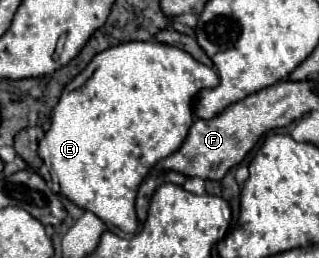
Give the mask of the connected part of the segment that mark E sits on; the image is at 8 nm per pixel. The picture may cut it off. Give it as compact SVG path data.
M132 41L110 47L98 53L88 67L64 87L52 111L52 125L40 141L38 153L42 153L42 159L50 163L58 175L64 197L84 211L96 213L104 223L124 233L134 233L138 229L134 211L138 185L160 159L166 159L182 145L192 125L192 101L196 93L216 85L218 75L214 69L198 63L190 53L178 47L154 41Z

